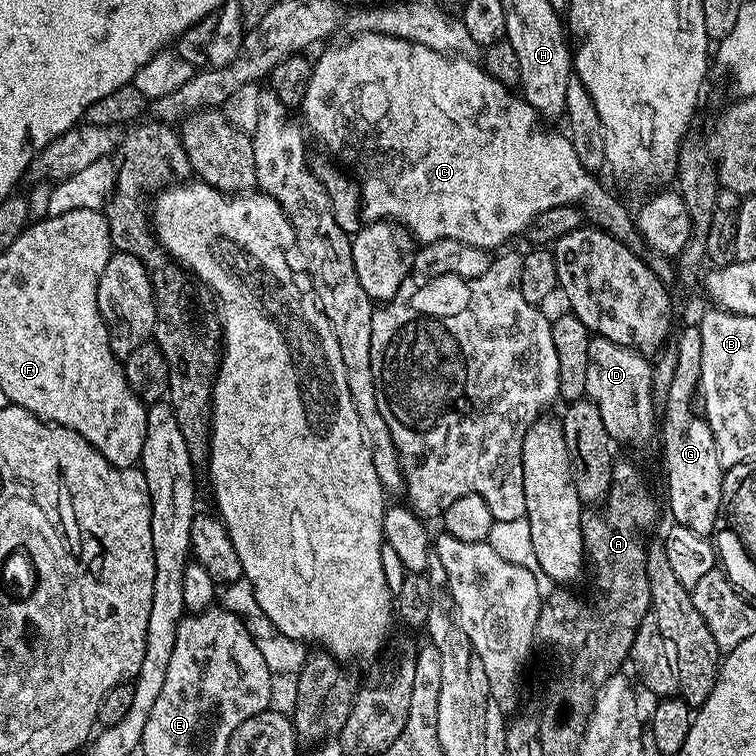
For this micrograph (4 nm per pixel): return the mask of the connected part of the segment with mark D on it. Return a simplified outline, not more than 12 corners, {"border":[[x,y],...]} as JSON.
{"border":[[590,348],[587,399],[610,438],[644,448],[658,436],[649,357]]}

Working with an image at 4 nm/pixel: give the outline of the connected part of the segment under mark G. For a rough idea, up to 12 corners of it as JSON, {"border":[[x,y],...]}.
{"border":[[700,345],[676,352],[662,400],[677,525],[711,537],[725,503],[712,425],[692,409]]}

